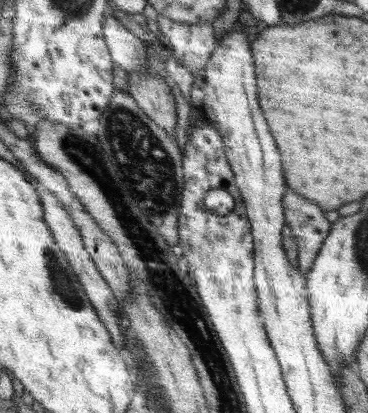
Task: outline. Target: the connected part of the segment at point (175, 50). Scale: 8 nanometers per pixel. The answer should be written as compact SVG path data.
M157 16L160 37L169 45L174 58L188 71L204 71L217 48L217 35L213 23L201 25L181 23L170 17Z

